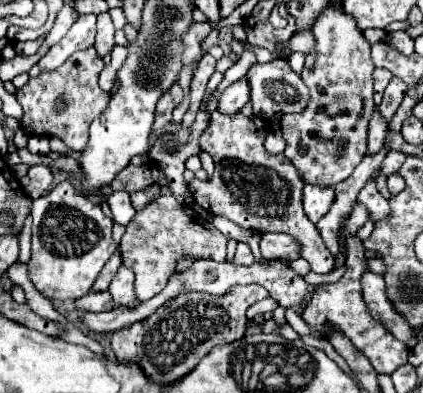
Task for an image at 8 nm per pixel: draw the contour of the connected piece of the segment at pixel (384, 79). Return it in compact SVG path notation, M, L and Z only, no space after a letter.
M375 70L373 72L373 78L375 78L375 104L379 106L381 104L381 98L383 98L383 90L387 88L389 80L393 78L393 74L389 70Z

